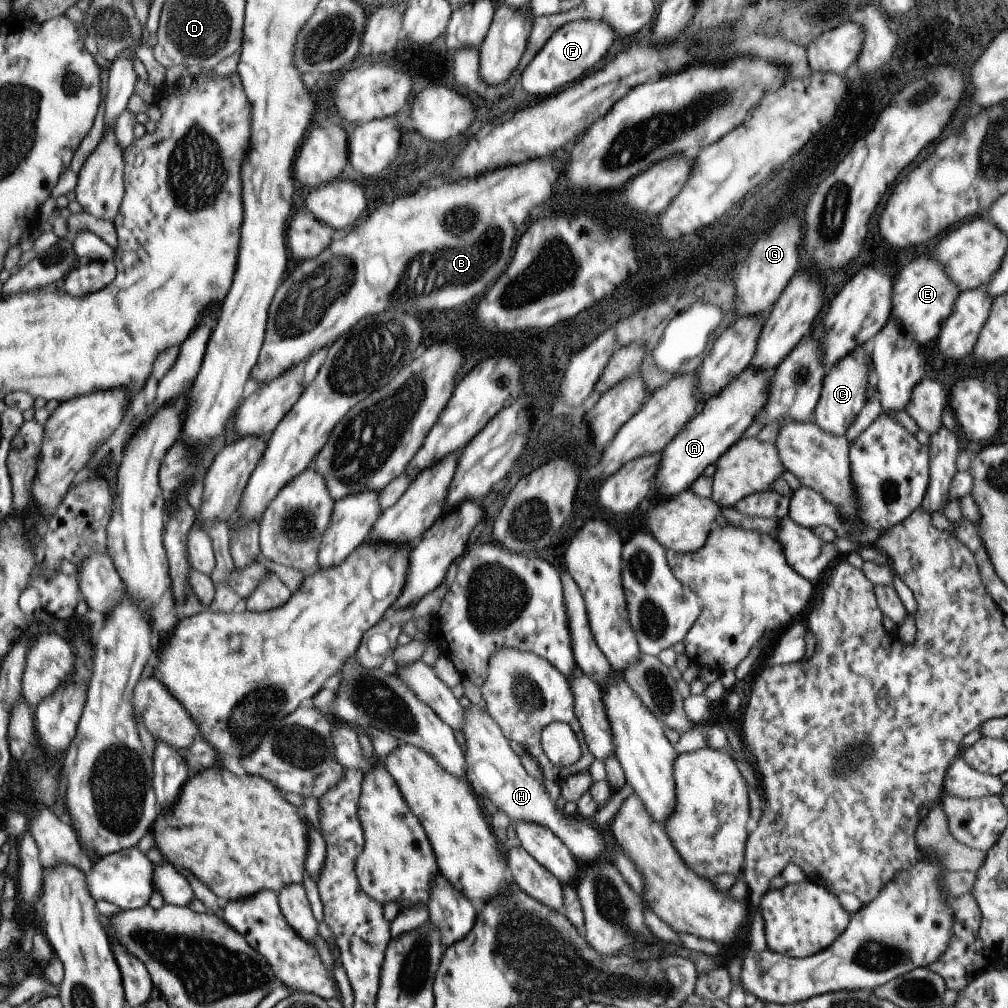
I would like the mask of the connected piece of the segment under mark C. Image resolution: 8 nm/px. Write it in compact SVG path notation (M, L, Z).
M861 345L857 350L849 352L837 364L826 371L820 388L817 404L814 406L811 419L823 432L831 436L844 436L847 428L865 404L865 386L869 381L867 377L871 372L872 364L870 351L867 345Z

